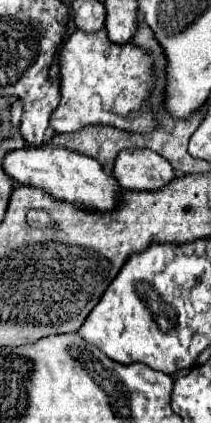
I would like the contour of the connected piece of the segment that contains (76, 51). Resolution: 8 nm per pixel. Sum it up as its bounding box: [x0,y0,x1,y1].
[50,30,156,134]

